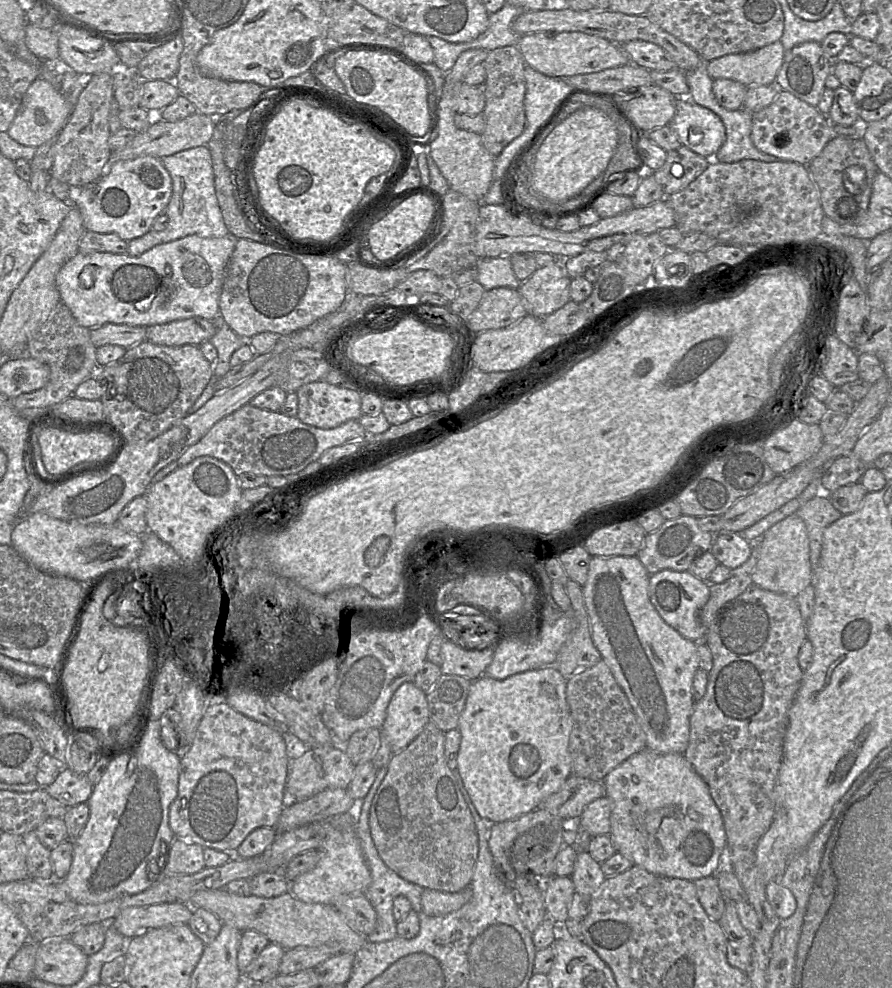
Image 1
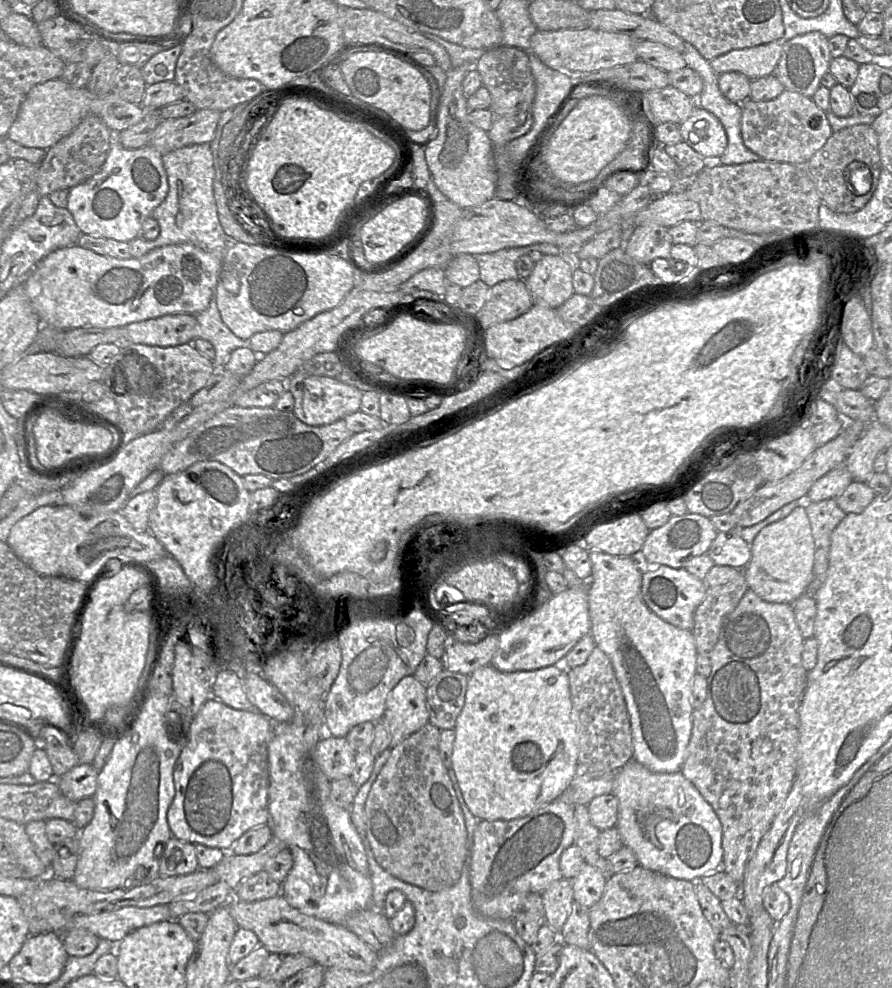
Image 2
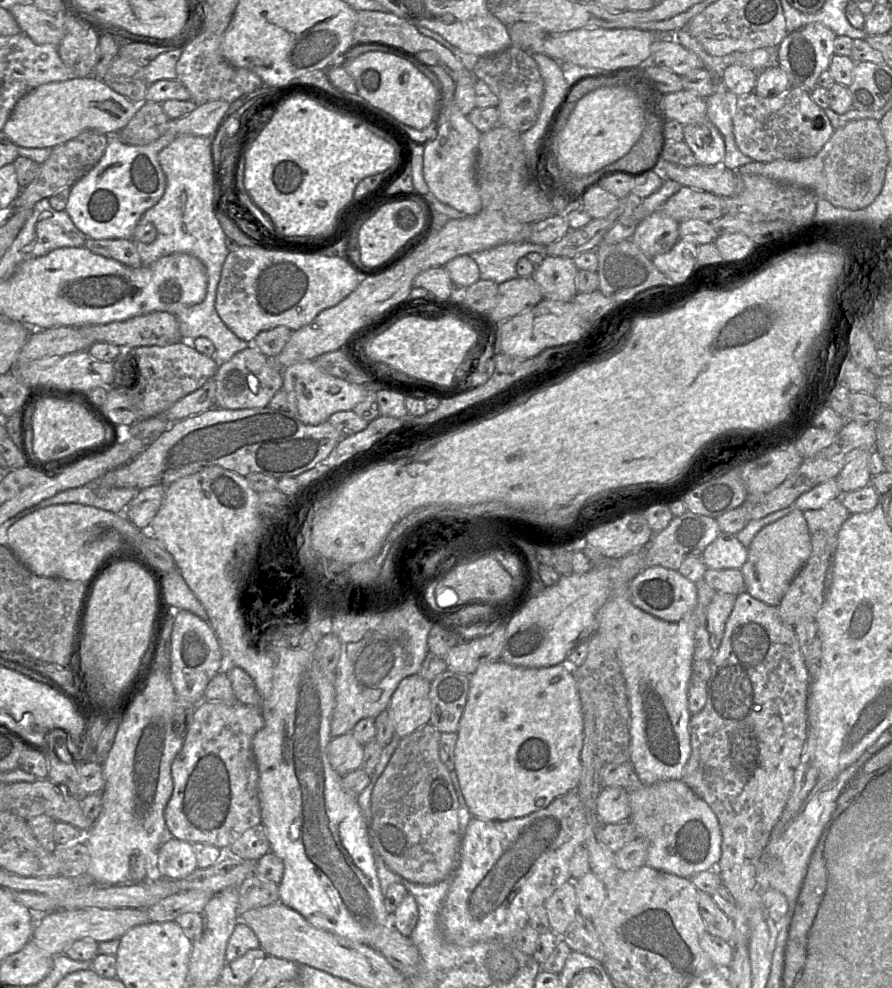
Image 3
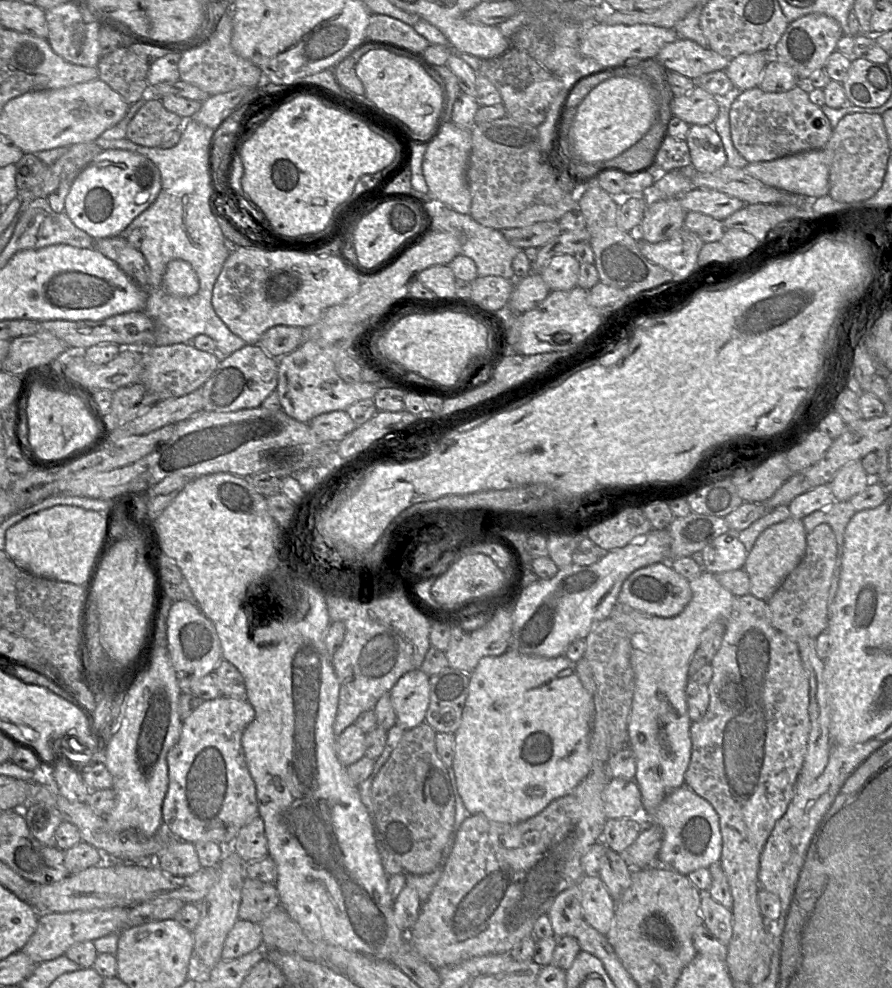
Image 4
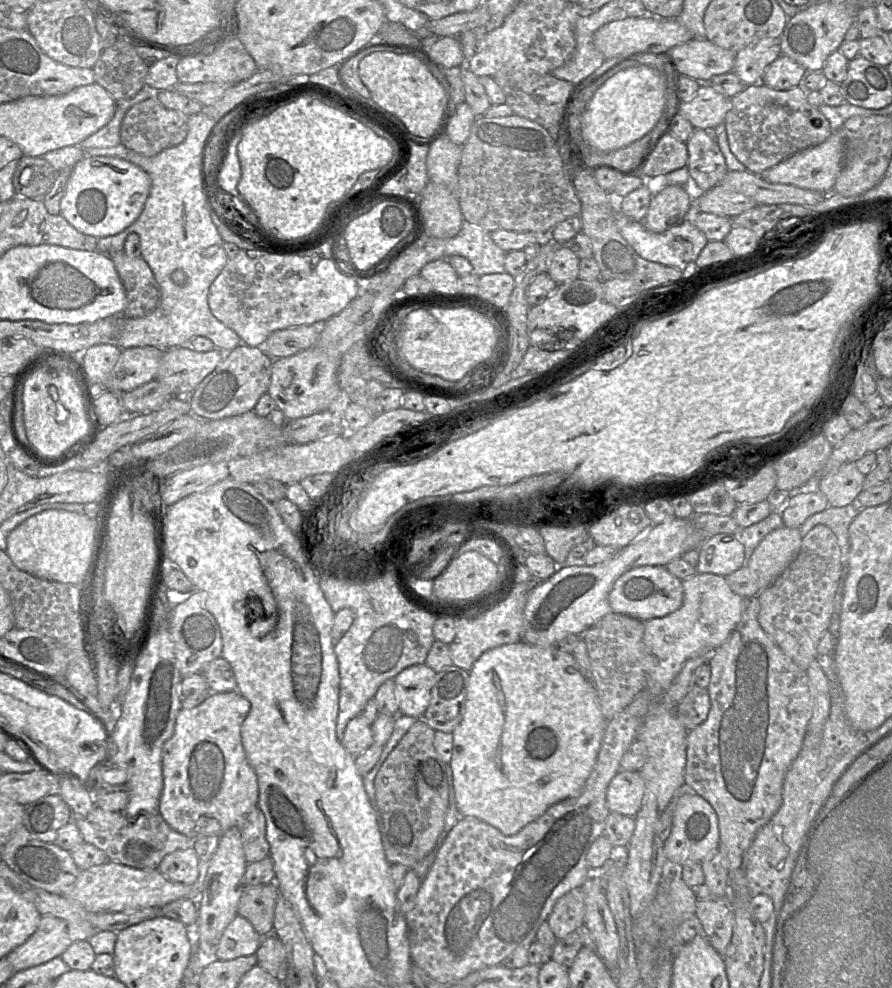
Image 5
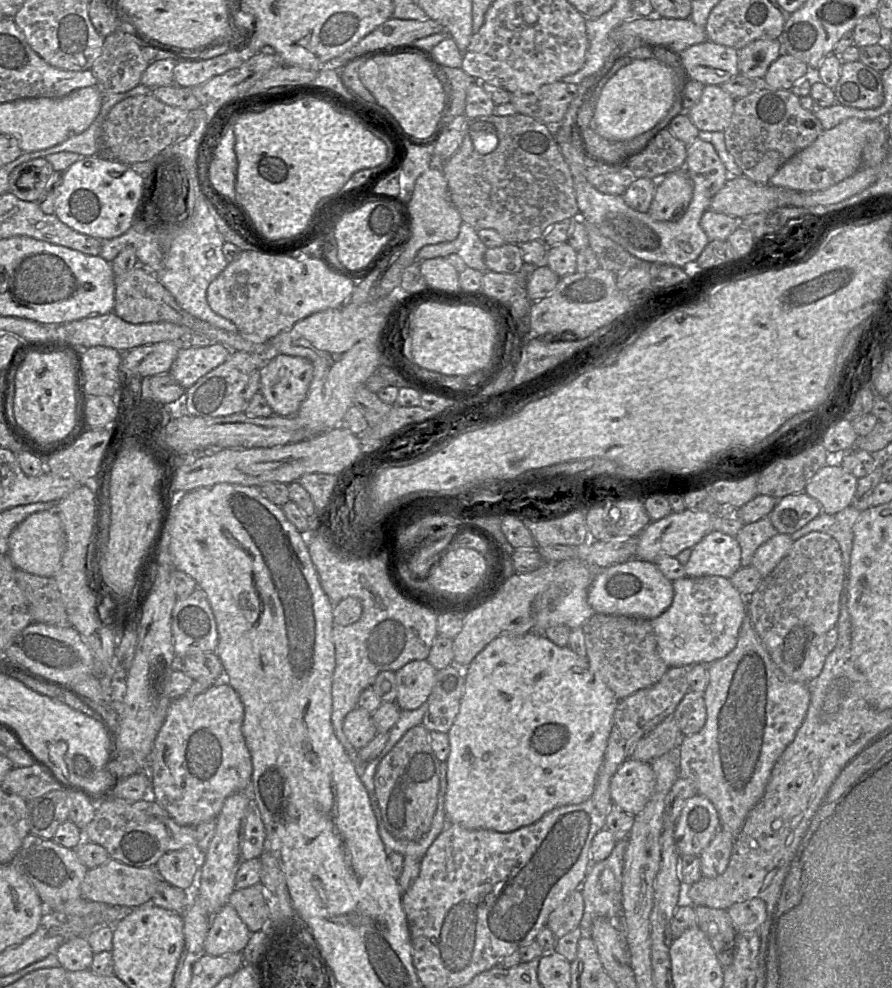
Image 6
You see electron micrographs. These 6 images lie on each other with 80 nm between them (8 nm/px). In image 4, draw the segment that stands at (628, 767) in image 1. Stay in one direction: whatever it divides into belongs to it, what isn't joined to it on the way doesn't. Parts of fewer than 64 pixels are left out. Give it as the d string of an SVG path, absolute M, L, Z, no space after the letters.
M683 785L669 792L654 812L645 815L644 819L648 824L660 826L663 831L662 845L657 857L658 862L670 866L685 876L694 870L708 869L712 864L720 862L722 837L718 814L708 801L694 793L689 787Z

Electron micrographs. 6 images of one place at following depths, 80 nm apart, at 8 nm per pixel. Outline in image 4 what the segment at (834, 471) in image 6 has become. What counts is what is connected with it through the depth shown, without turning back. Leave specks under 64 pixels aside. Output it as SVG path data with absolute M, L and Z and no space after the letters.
M861 460L848 462L829 484L836 501L849 501L870 484L872 478L865 472Z

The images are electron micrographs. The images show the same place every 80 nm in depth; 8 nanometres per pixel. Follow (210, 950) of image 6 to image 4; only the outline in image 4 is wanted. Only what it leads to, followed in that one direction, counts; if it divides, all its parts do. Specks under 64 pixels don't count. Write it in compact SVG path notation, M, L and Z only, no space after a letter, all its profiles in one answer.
M238 919L227 934L221 959L232 960L254 950L263 949L262 933L259 924Z

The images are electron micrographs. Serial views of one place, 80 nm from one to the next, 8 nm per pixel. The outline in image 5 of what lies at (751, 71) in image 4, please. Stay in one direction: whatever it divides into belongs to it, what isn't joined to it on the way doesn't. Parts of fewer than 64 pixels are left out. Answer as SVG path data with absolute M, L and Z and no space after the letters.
M761 39L735 53L732 72L746 86L757 84L766 68L780 55L780 39Z

